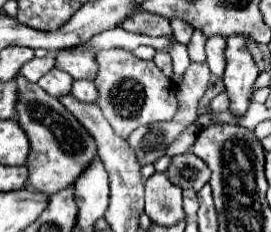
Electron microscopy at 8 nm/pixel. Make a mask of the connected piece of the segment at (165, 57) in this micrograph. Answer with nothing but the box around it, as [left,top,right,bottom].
[153,50,173,76]

